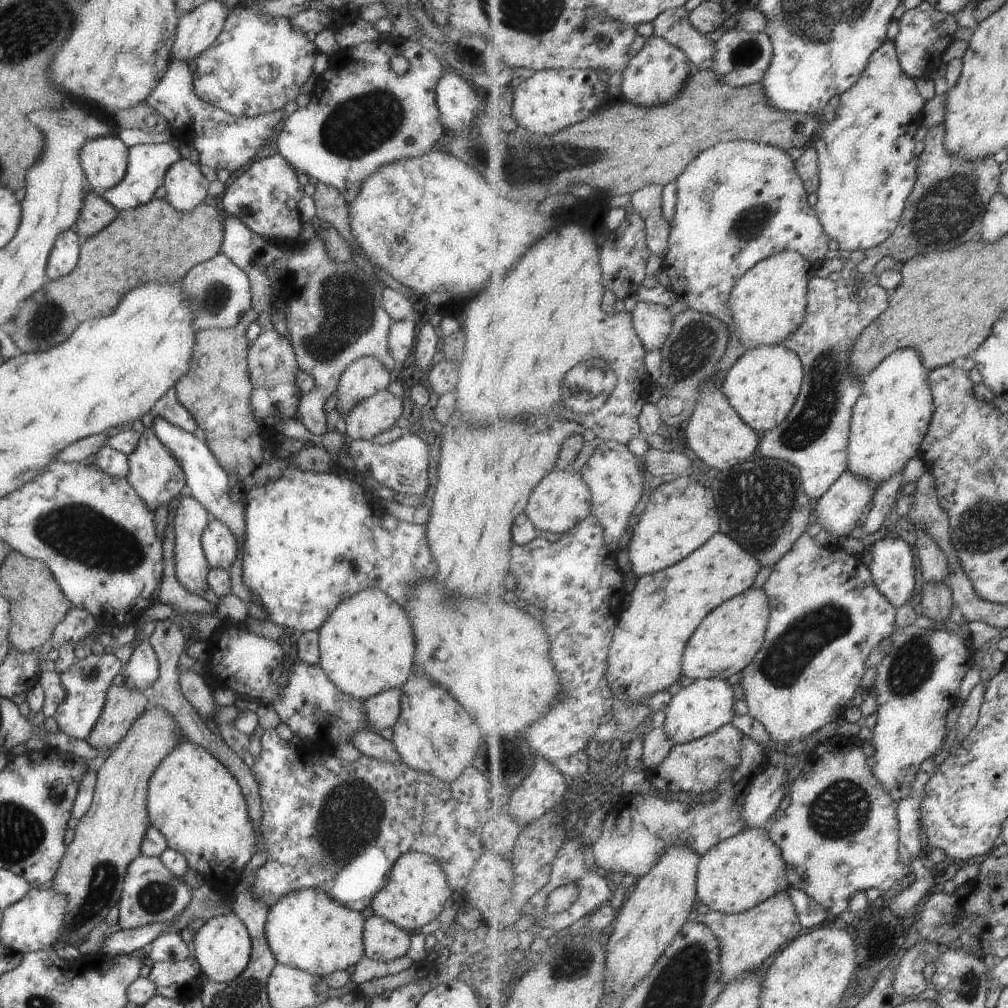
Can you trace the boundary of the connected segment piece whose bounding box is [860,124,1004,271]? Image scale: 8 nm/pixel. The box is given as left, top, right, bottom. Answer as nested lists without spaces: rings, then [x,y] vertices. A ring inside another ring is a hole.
[[[939,124],[928,132],[924,141],[924,151],[919,155],[917,164],[918,180],[908,200],[901,224],[887,242],[866,252],[866,257],[860,265],[861,271],[875,268],[884,256],[905,264],[919,254],[953,250],[973,240],[981,232],[989,204],[1000,191],[1004,170],[1001,170],[995,157],[961,160],[949,154],[945,138],[947,138],[945,124]],[[911,208],[923,212],[915,212]]]

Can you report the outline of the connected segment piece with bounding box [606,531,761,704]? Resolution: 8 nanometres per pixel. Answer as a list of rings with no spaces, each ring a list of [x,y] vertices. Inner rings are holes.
[[[720,531],[705,546],[693,552],[681,563],[659,573],[638,578],[631,593],[629,606],[621,614],[621,620],[617,624],[613,645],[610,648],[606,676],[614,699],[625,697],[639,704],[643,698],[669,690],[678,682],[682,676],[681,666],[683,666],[685,648],[691,636],[711,612],[752,589],[759,570],[761,570],[759,560],[751,552],[743,550],[733,538]]]

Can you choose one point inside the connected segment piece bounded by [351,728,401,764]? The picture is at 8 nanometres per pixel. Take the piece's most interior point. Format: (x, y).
(369, 743)

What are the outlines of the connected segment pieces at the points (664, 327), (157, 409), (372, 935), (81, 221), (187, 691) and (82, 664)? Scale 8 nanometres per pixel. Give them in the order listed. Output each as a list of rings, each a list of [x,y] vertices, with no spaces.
[[[640,302],[632,310],[634,318],[634,328],[637,335],[641,338],[647,352],[659,350],[669,340],[671,335],[674,318],[661,304]]]
[[[173,387],[153,404],[150,414],[153,417],[163,418],[165,422],[187,433],[193,433],[197,429],[193,416],[177,402],[176,391]]]
[[[372,915],[363,920],[363,957],[376,962],[388,962],[404,956],[409,948],[410,934],[387,920]]]
[[[92,189],[85,194],[81,210],[77,216],[77,221],[73,225],[73,230],[82,239],[93,236],[102,230],[107,224],[115,219],[117,210],[101,198]]]
[[[183,670],[178,672],[178,684],[185,700],[197,710],[201,719],[212,718],[215,712],[213,702],[213,689],[205,681],[203,676]]]
[[[90,654],[83,660],[74,661],[67,669],[59,669],[59,682],[65,691],[65,698],[57,706],[52,718],[55,719],[60,732],[77,740],[85,740],[89,736],[103,709],[105,692],[113,685],[112,680],[121,672],[121,668],[121,662],[113,654]]]

